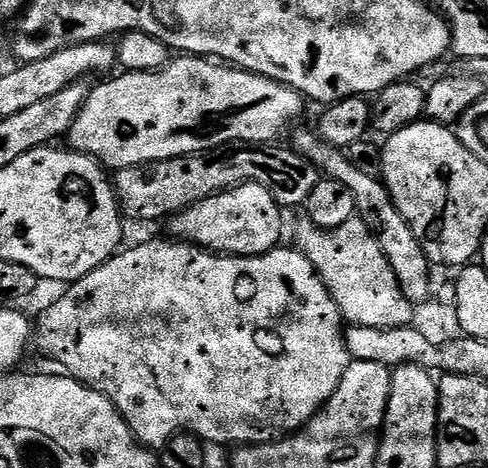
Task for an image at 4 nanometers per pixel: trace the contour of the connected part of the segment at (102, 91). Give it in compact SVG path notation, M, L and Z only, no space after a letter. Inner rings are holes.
M183 54L171 58L158 71L127 71L115 74L107 83L90 87L90 95L84 101L76 121L72 121L68 136L69 150L91 155L103 167L119 171L156 161L168 161L172 157L195 155L224 147L227 143L273 144L289 123L294 123L308 107L307 100L285 83L267 79L265 75L253 75L233 65L219 65L206 57Z

